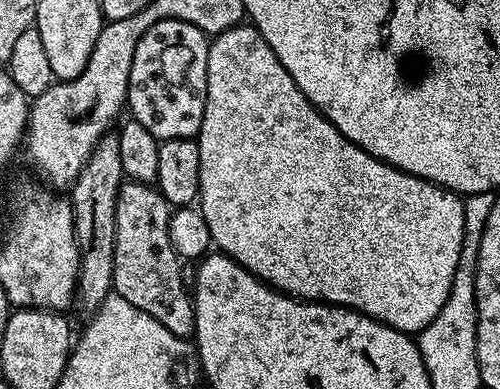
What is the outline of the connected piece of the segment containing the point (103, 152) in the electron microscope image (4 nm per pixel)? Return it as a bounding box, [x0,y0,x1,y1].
[68,132,124,311]

